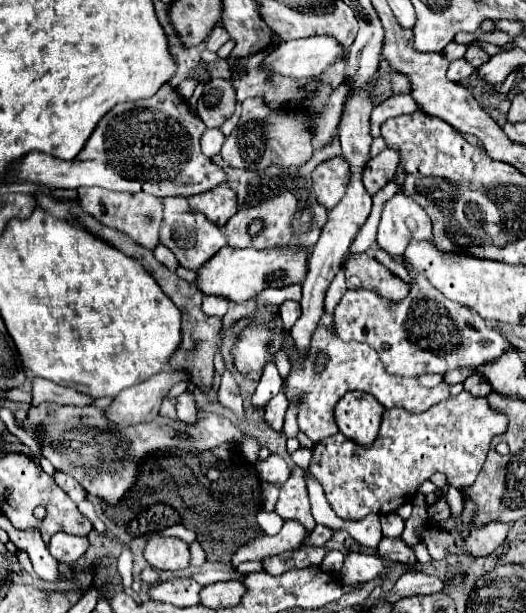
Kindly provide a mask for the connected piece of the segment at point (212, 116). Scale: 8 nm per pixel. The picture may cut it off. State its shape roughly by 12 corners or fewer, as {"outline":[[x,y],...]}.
{"outline":[[232,81],[204,85],[196,113],[206,127],[232,117],[236,93]]}

